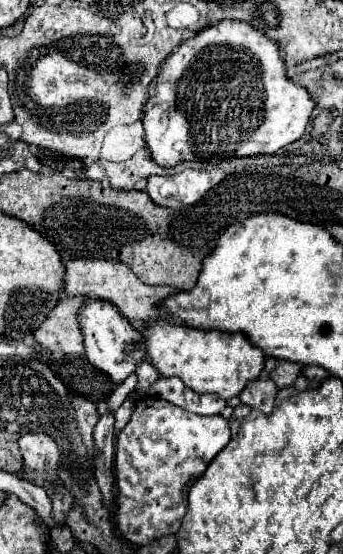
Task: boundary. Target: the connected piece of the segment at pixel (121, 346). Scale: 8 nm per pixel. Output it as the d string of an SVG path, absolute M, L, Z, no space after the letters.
M87 300L83 310L79 310L79 324L85 336L85 354L87 360L105 372L113 384L123 382L129 374L133 374L139 362L147 360L145 344L141 344L141 334L125 320L119 318L117 308L105 300Z

